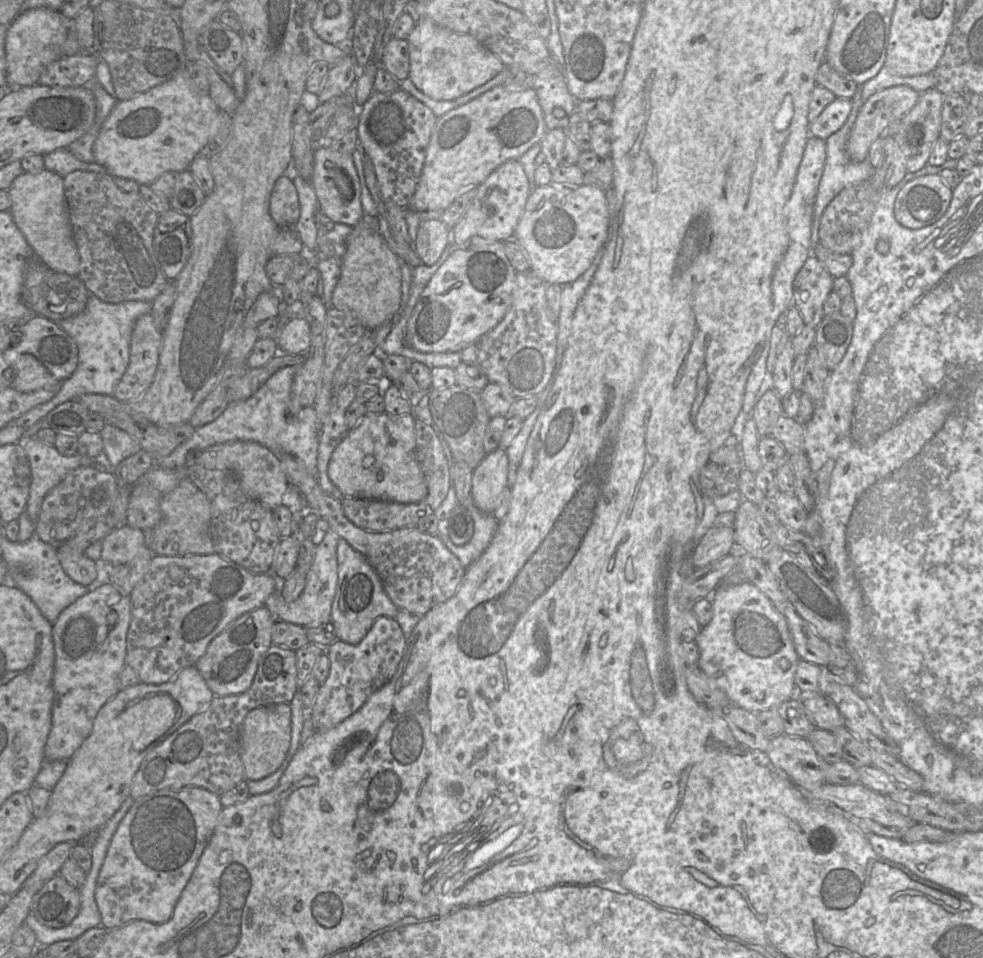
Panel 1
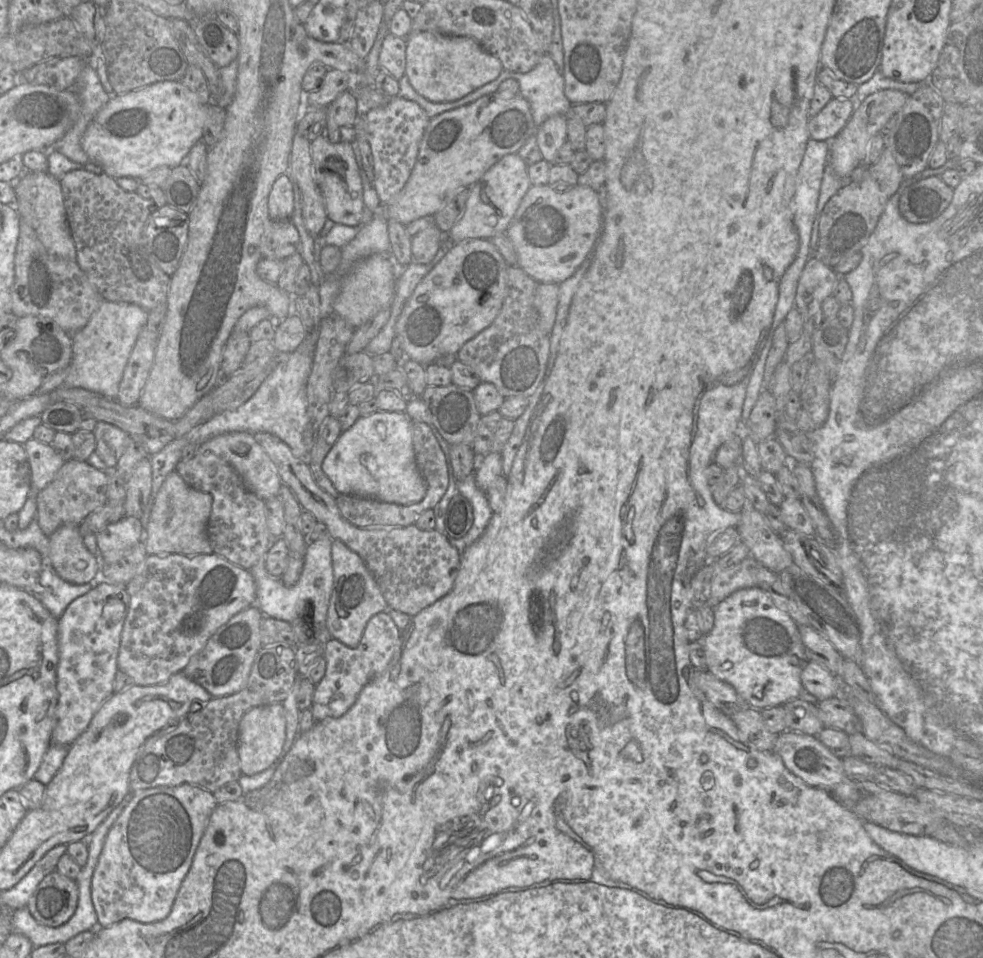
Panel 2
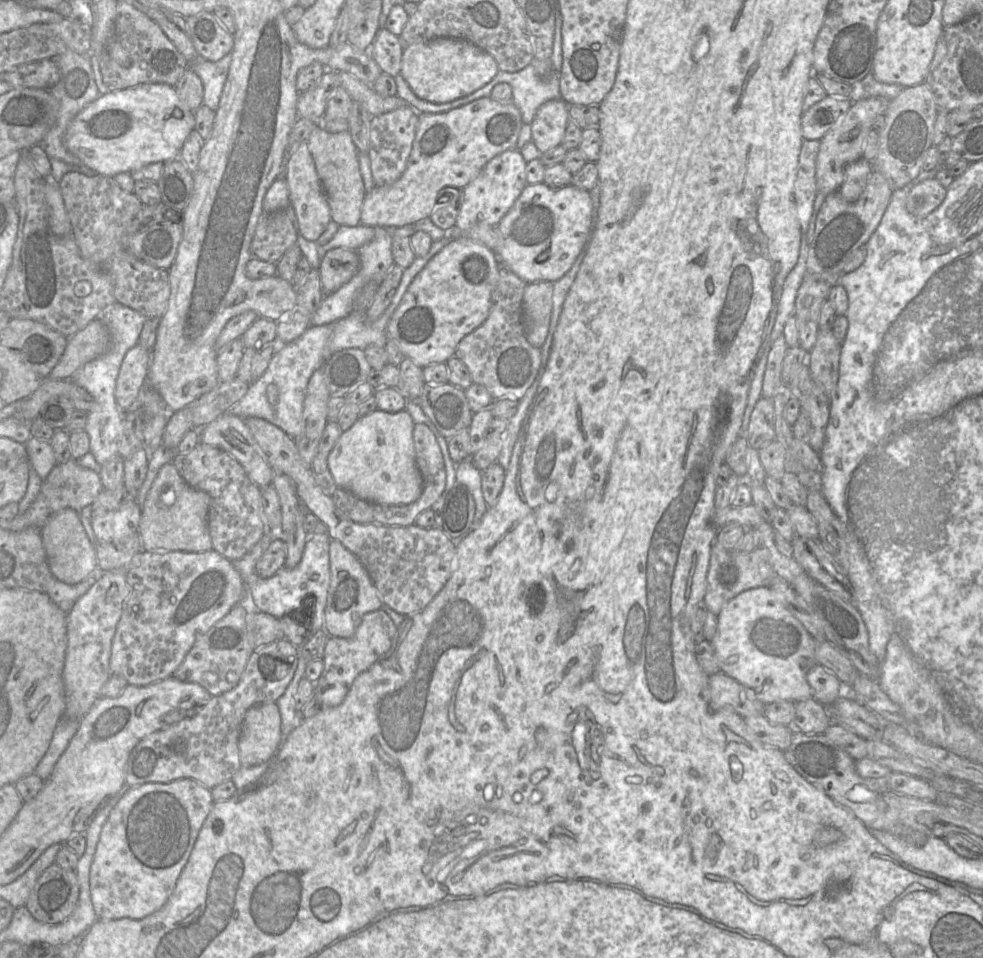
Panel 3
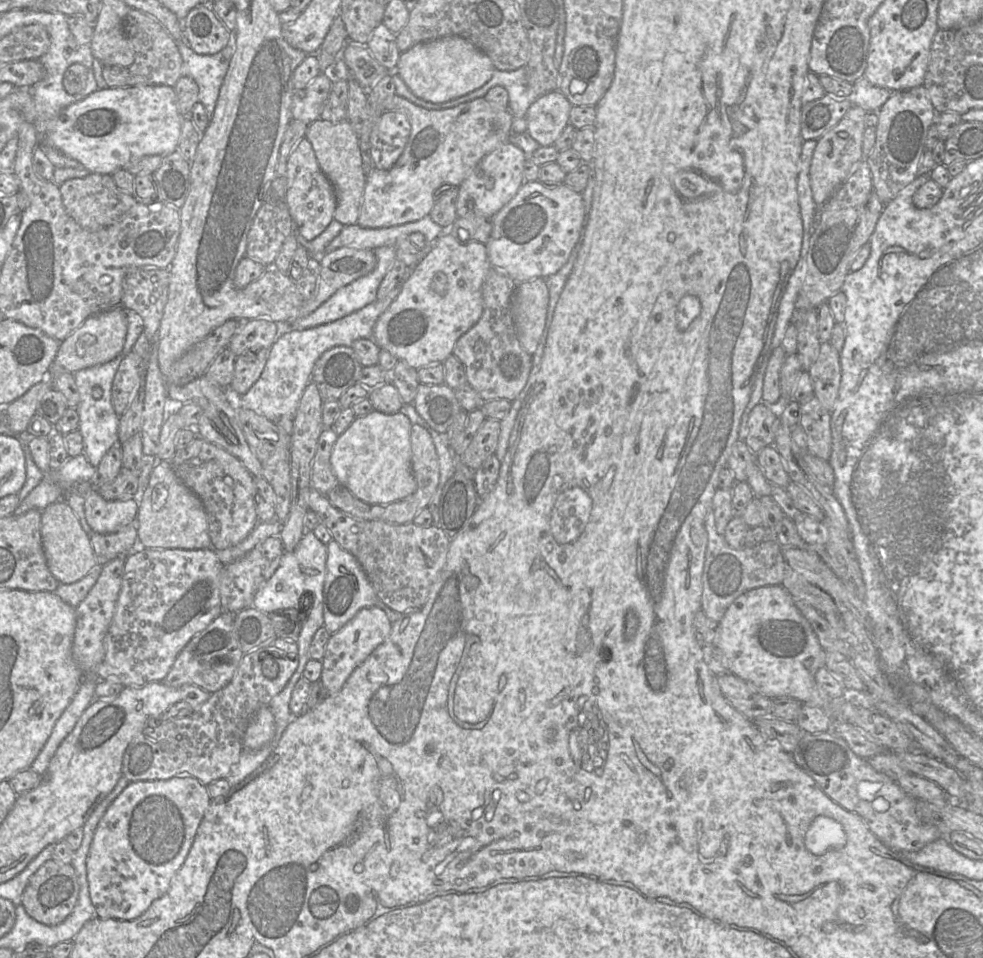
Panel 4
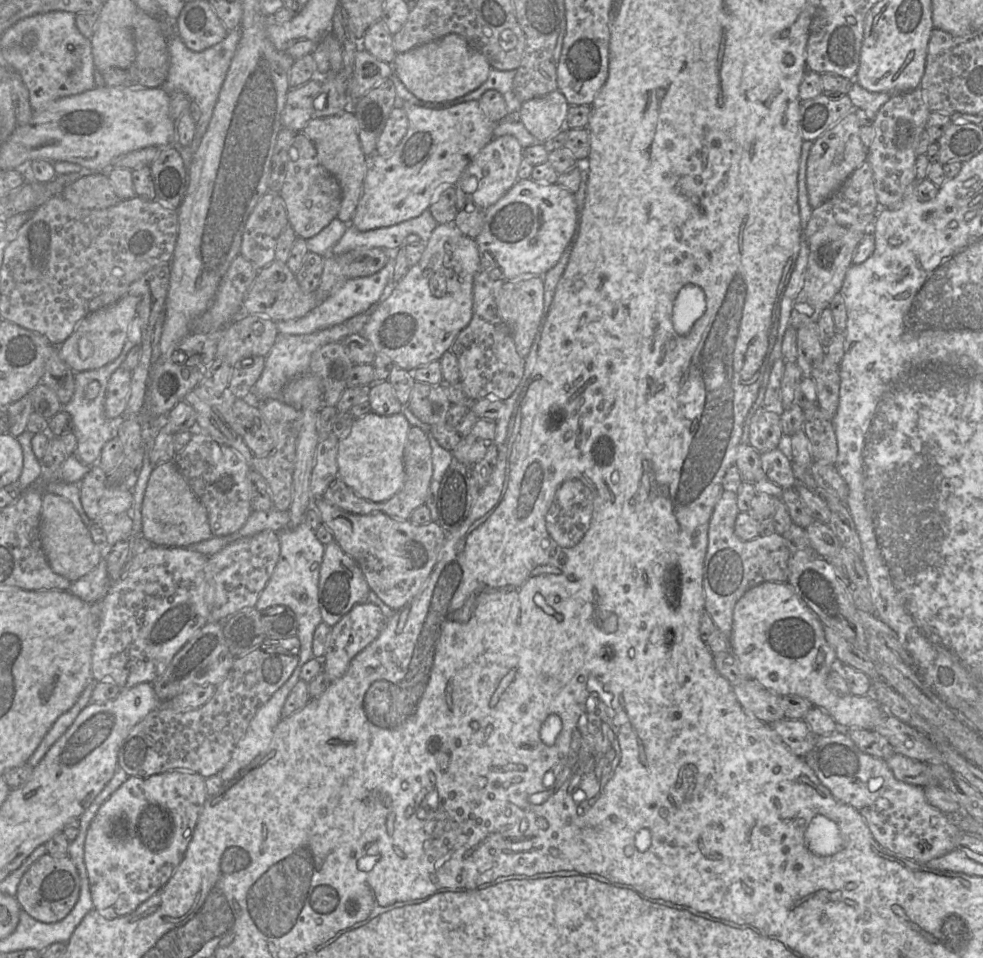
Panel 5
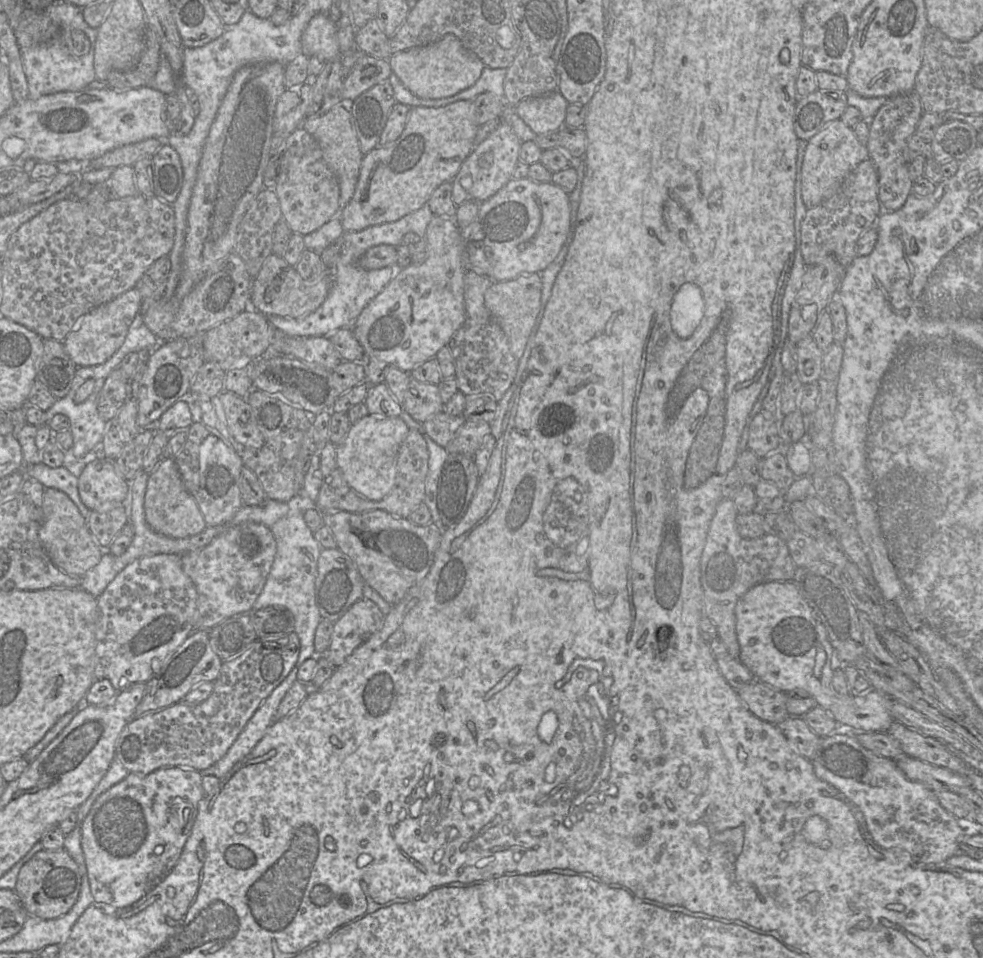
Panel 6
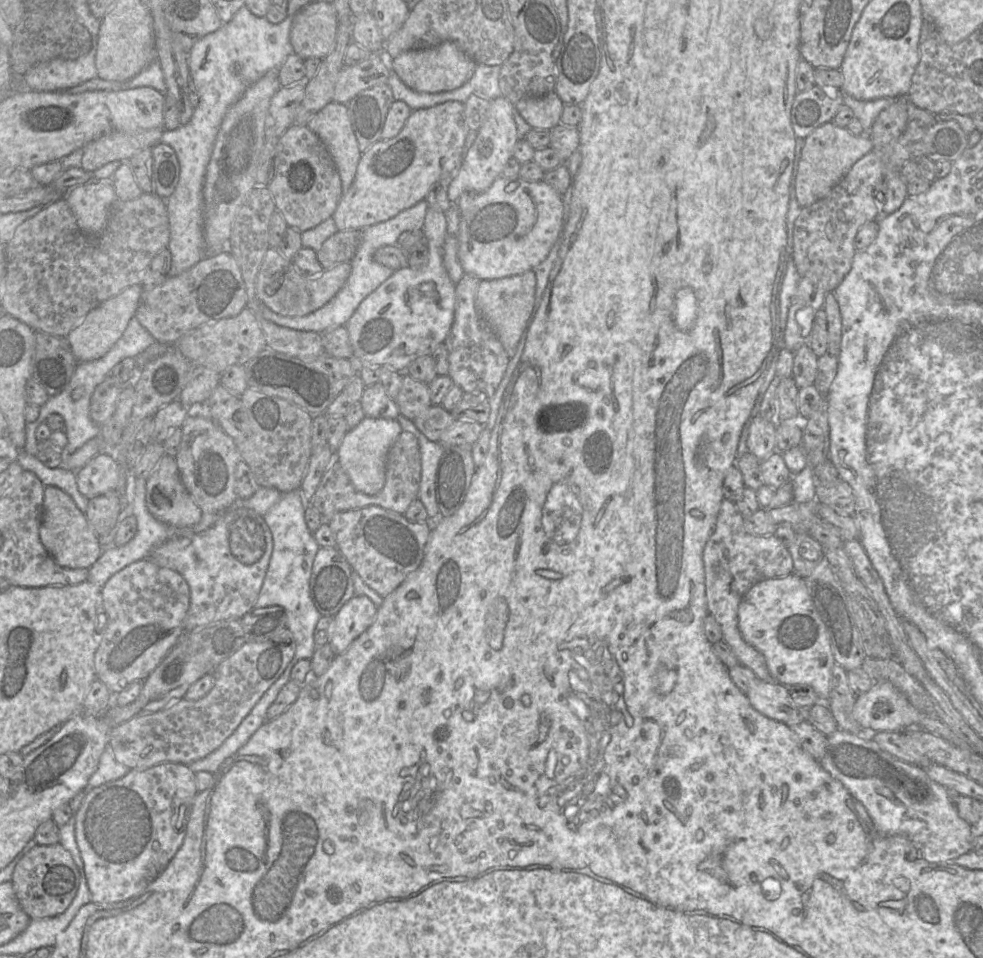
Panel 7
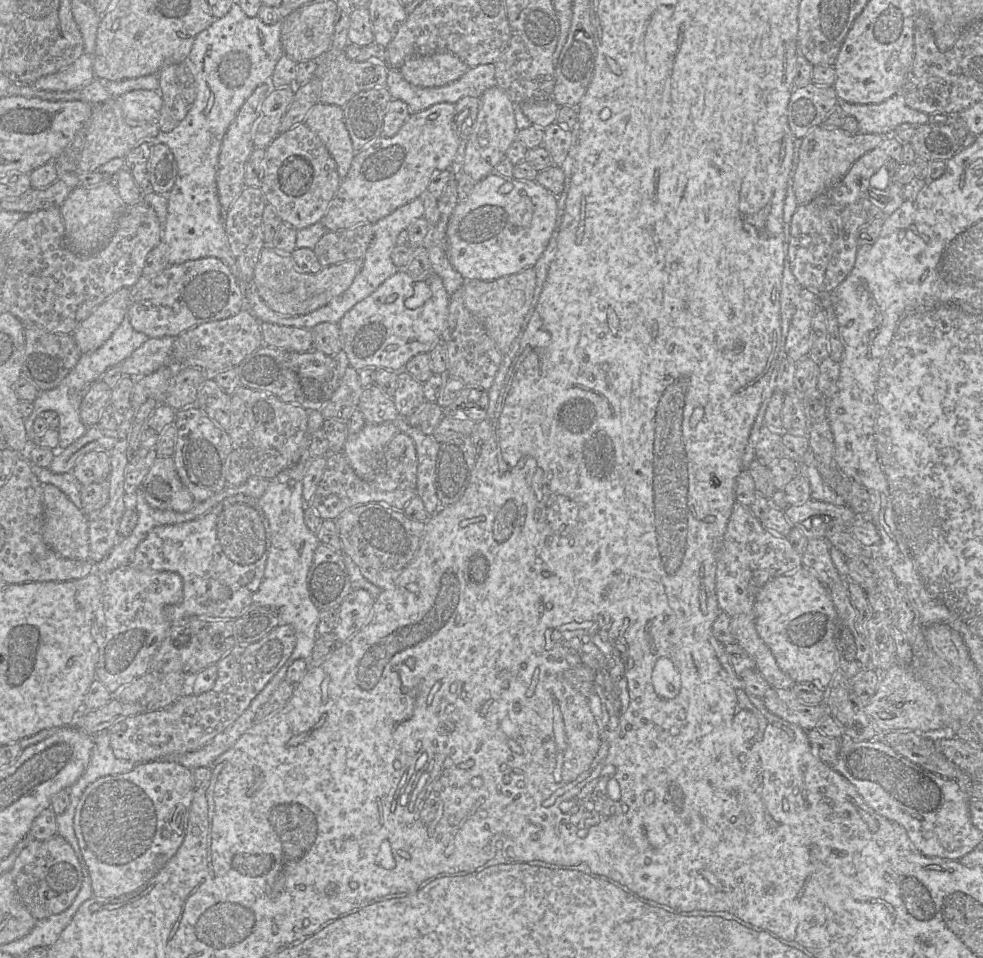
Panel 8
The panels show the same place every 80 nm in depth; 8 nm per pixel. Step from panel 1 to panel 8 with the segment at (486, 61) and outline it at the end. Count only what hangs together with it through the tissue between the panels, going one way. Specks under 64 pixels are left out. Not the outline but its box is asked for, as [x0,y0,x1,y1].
[399,52,469,87]

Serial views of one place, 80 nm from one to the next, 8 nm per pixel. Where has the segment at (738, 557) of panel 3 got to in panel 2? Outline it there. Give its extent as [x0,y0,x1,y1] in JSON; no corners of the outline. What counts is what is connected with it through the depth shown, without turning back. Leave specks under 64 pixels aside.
[704,556,763,608]

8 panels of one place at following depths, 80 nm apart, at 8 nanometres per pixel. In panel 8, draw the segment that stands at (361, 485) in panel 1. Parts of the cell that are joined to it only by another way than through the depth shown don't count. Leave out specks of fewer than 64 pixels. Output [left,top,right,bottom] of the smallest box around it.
[343,422,400,481]

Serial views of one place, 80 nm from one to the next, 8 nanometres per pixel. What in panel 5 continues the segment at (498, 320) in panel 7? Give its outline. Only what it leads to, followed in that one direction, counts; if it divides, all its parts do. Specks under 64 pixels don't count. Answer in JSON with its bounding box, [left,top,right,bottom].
[497,274,544,356]

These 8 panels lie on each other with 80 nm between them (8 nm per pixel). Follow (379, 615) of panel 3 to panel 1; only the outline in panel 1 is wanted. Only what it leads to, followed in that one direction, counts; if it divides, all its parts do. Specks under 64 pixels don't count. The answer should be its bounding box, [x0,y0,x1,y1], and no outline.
[307,616,406,731]

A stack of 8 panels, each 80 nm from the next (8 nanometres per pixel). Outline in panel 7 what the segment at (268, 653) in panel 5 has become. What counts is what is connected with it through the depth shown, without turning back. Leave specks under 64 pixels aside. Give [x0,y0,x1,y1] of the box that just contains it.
[109,629,296,769]

